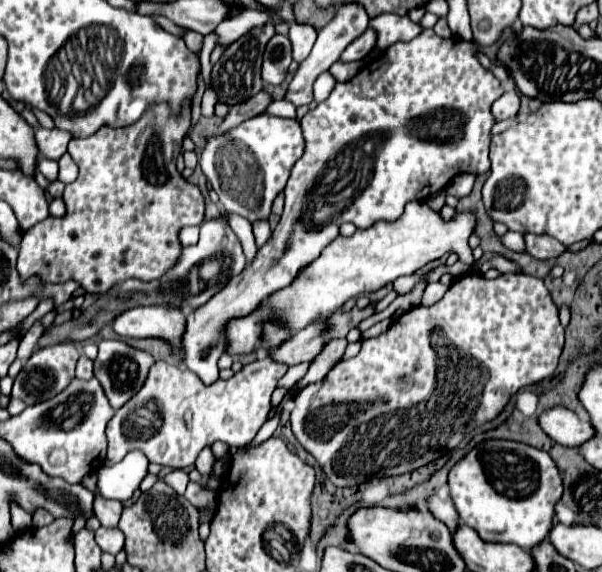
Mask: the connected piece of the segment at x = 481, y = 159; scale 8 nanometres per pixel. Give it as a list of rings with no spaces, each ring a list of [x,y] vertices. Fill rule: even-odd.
[[[424,30],[410,42],[392,44],[378,60],[364,66],[352,80],[336,84],[332,94],[300,120],[306,150],[294,164],[284,188],[286,204],[276,230],[268,242],[258,248],[254,260],[246,264],[240,276],[228,280],[228,284],[212,296],[212,300],[188,314],[188,324],[182,336],[182,364],[204,384],[216,382],[218,358],[224,354],[224,328],[228,326],[228,320],[248,316],[268,296],[272,296],[272,292],[292,284],[296,272],[320,256],[320,252],[338,236],[338,228],[344,222],[352,222],[360,230],[366,230],[380,220],[394,222],[404,212],[406,202],[424,200],[424,196],[430,198],[456,174],[470,172],[478,176],[488,172],[490,130],[494,126],[490,106],[502,96],[502,92],[500,80],[476,60],[472,42],[460,38],[444,40],[436,36],[434,30]]]

